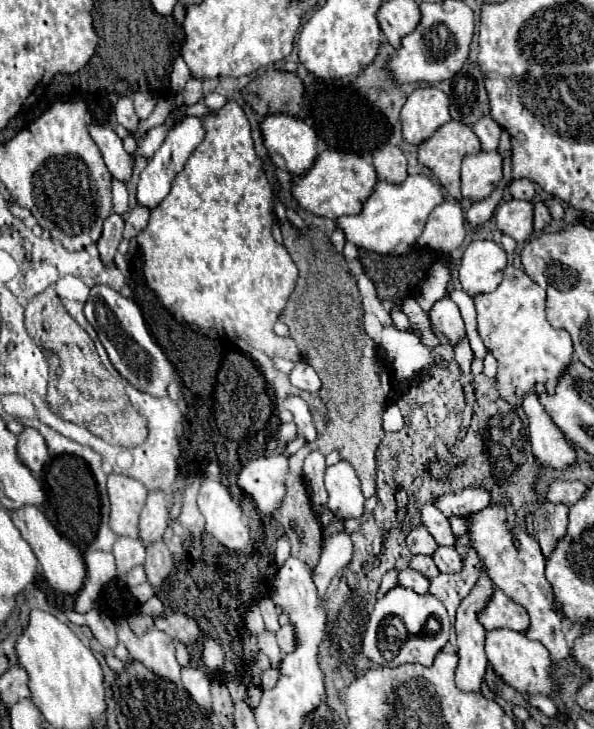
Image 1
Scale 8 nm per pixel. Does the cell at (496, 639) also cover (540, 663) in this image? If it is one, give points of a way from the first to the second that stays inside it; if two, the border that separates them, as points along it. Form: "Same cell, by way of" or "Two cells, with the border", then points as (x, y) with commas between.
Same cell, by way of (520, 643)

